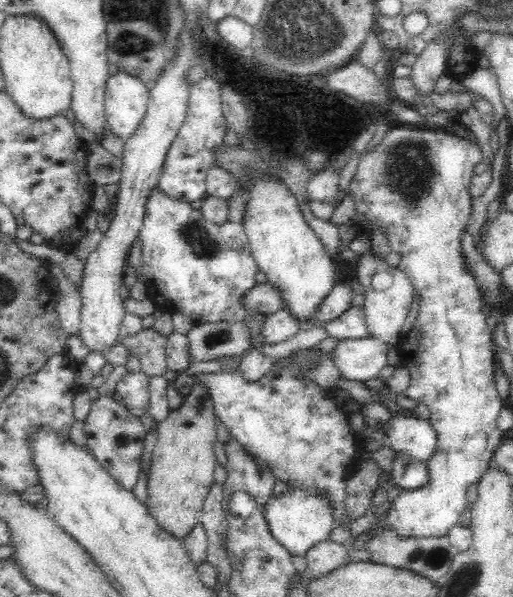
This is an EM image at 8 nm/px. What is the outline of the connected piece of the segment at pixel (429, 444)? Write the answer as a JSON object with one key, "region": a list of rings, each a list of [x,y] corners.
{"region":[[[393,412],[384,426],[391,449],[426,463],[434,454],[437,436],[431,422],[415,414]]]}

